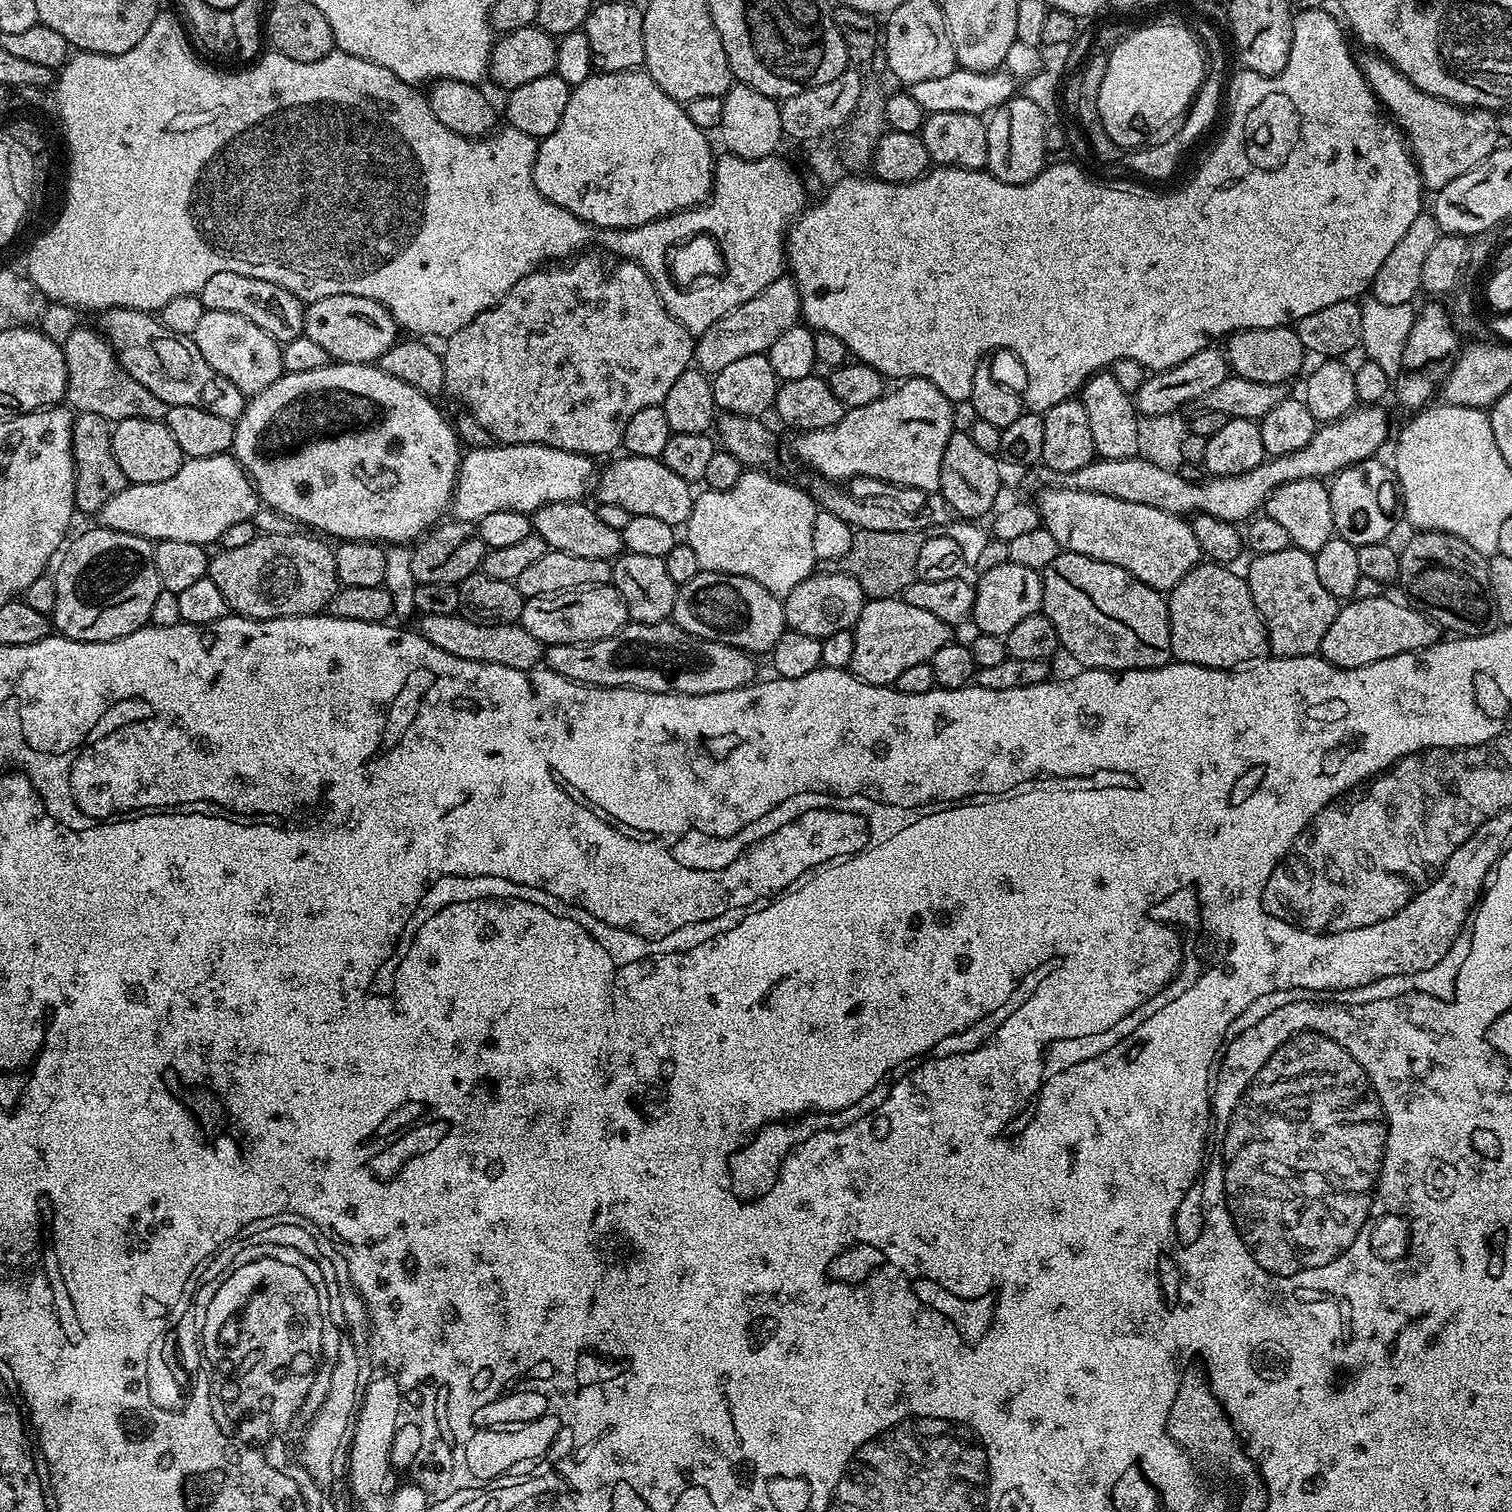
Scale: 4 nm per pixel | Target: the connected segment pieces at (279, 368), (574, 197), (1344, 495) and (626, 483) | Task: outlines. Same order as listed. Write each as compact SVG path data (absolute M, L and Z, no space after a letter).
M226 310L204 311L202 319L198 321L194 339L198 350L202 350L202 358L206 358L206 362L210 362L218 374L230 378L230 382L234 382L234 386L246 394L266 390L266 386L285 373L281 341L266 334L266 330L254 326L250 318L242 318L242 314L226 314Z
M644 70L631 72L602 72L588 76L586 82L575 85L568 93L566 110L562 113L562 122L558 122L558 130L554 134L543 137L537 143L536 157L534 158L534 186L538 186L541 194L550 202L562 206L570 214L596 230L619 230L621 228L637 228L643 224L649 224L655 220L661 220L664 216L673 216L675 212L683 212L689 208L697 207L709 199L712 195L714 183L714 155L708 145L709 137L684 112L684 104L679 100L670 98L660 89L652 77Z
M1373 458L1351 464L1330 480L1328 493L1335 535L1357 546L1385 543L1396 524L1396 512L1398 516L1402 504L1395 471L1378 461L1379 459Z
M627 454L621 457L621 460L614 461L601 476L599 473L594 484L597 496L595 499L601 504L622 506L622 510L630 510L632 516L662 518L662 522L673 526L687 525L688 515L692 513L693 485L678 478L678 474L674 474L674 470L667 468L659 458L642 458Z

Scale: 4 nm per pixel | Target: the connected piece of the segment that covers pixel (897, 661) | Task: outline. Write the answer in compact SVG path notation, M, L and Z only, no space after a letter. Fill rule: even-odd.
M903 598L869 599L852 632L854 658L850 671L867 684L895 685L902 670L929 663L932 655L950 642L948 632L950 625L942 622L942 618L934 618L934 614L918 610L918 606L910 606Z

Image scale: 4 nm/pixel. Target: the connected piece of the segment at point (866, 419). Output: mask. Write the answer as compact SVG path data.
M909 376L896 389L885 391L884 397L880 400L870 402L870 406L858 406L845 411L844 417L834 426L826 426L826 430L814 430L813 432L800 432L796 440L796 456L804 464L809 464L814 471L828 482L844 482L840 480L852 480L855 476L865 476L868 480L885 480L888 484L901 484L904 488L917 488L920 494L932 494L939 489L940 475L942 474L942 454L944 447L948 441L948 437L952 435L952 408L953 401L946 398L946 394L942 394L942 390L938 390L938 386L934 386L934 382L930 382L921 376Z

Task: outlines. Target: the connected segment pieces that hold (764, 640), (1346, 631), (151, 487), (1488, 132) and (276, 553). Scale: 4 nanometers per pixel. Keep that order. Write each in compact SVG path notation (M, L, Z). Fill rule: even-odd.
M701 570L690 582L679 585L671 619L683 632L703 640L741 648L753 654L771 653L778 638L786 631L781 597L770 594L766 586L758 586L750 578L731 576L725 572Z
M1388 594L1362 598L1361 600L1349 599L1334 618L1330 630L1326 630L1326 638L1322 638L1319 655L1335 668L1365 668L1367 664L1382 662L1382 658L1394 658L1398 654L1417 652L1420 648L1428 648L1432 644L1440 643L1442 639L1440 625L1435 624L1423 612L1413 608L1411 603L1403 603L1399 604L1398 601L1391 600Z
M225 454L185 459L178 474L166 478L166 482L129 484L98 513L98 520L105 528L122 530L153 542L173 540L208 546L211 540L212 543L219 541L221 534L230 530L234 522L251 520L261 504L256 485L248 479L243 466L235 455Z
M1368 54L1362 60L1360 69L1370 90L1380 101L1380 107L1387 111L1404 133L1416 166L1420 169L1420 179L1423 180L1425 189L1439 190L1454 182L1454 178L1466 174L1496 151L1500 128L1491 111L1461 108L1459 104L1451 104L1448 100L1440 100L1437 96L1418 90L1418 86L1414 86L1410 78L1401 74L1383 56Z
M295 532L288 536L278 535L257 535L257 538L252 543L246 543L245 546L232 547L228 549L221 549L209 559L208 578L218 586L218 590L222 591L222 596L226 598L226 602L229 609L235 614L244 617L250 617L253 620L272 620L274 617L292 617L292 616L310 616L319 615L322 611L327 609L327 606L331 603L333 597L339 591L340 583L337 578L337 567L334 563L336 557L335 549L327 541L324 541L321 537L304 534L308 536L302 536L300 532Z

